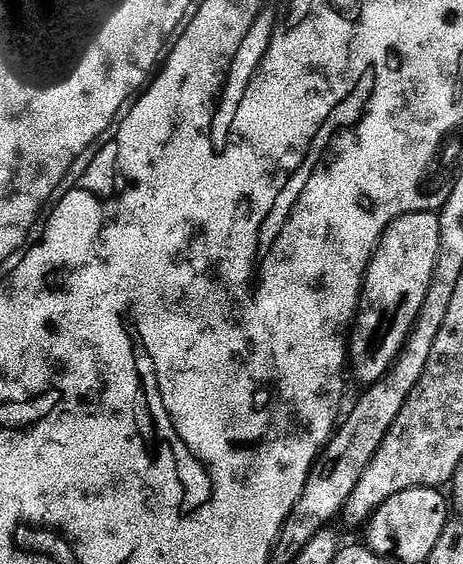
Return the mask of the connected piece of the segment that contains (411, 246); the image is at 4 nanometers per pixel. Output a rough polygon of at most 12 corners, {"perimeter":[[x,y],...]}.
{"perimeter":[[435,213],[387,226],[348,356],[398,359],[428,294]]}

